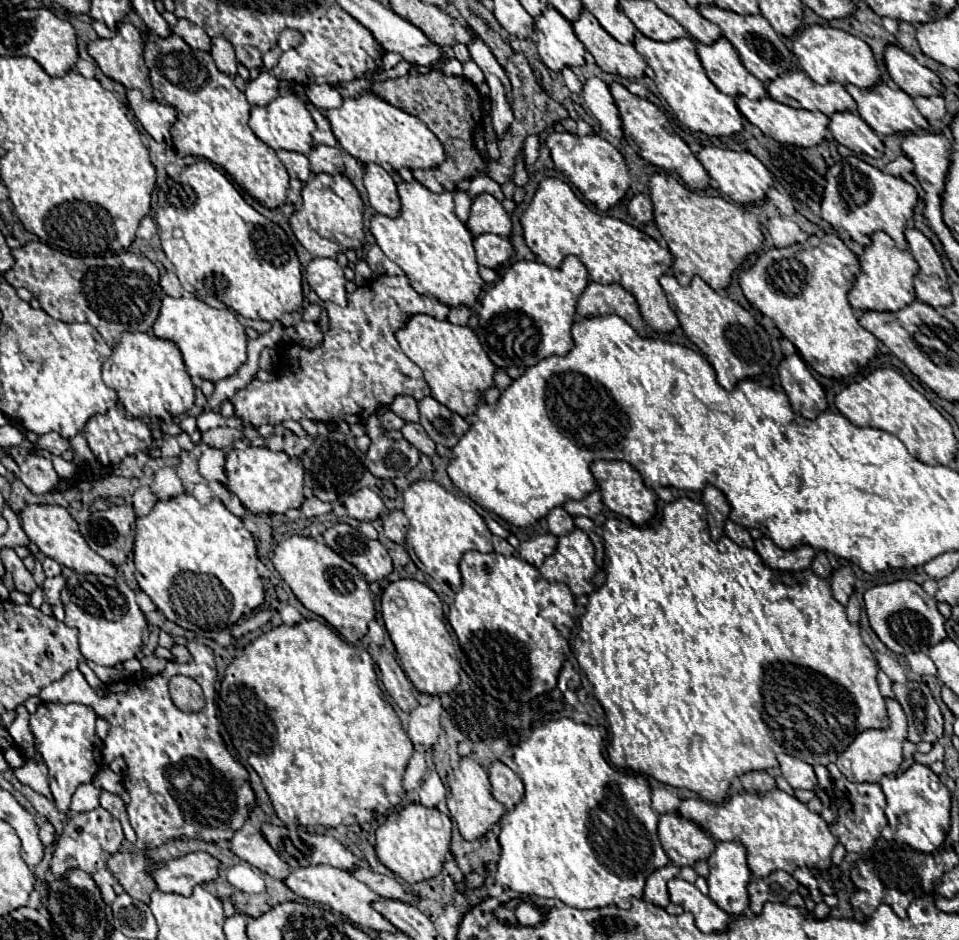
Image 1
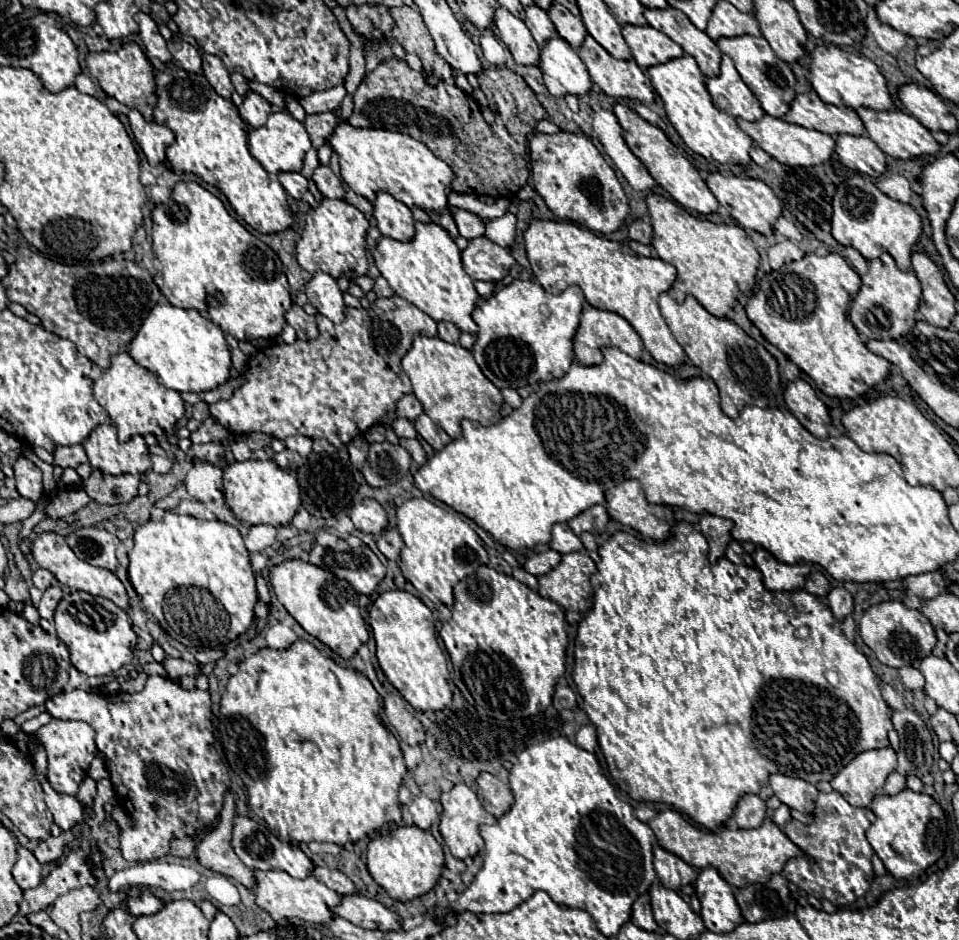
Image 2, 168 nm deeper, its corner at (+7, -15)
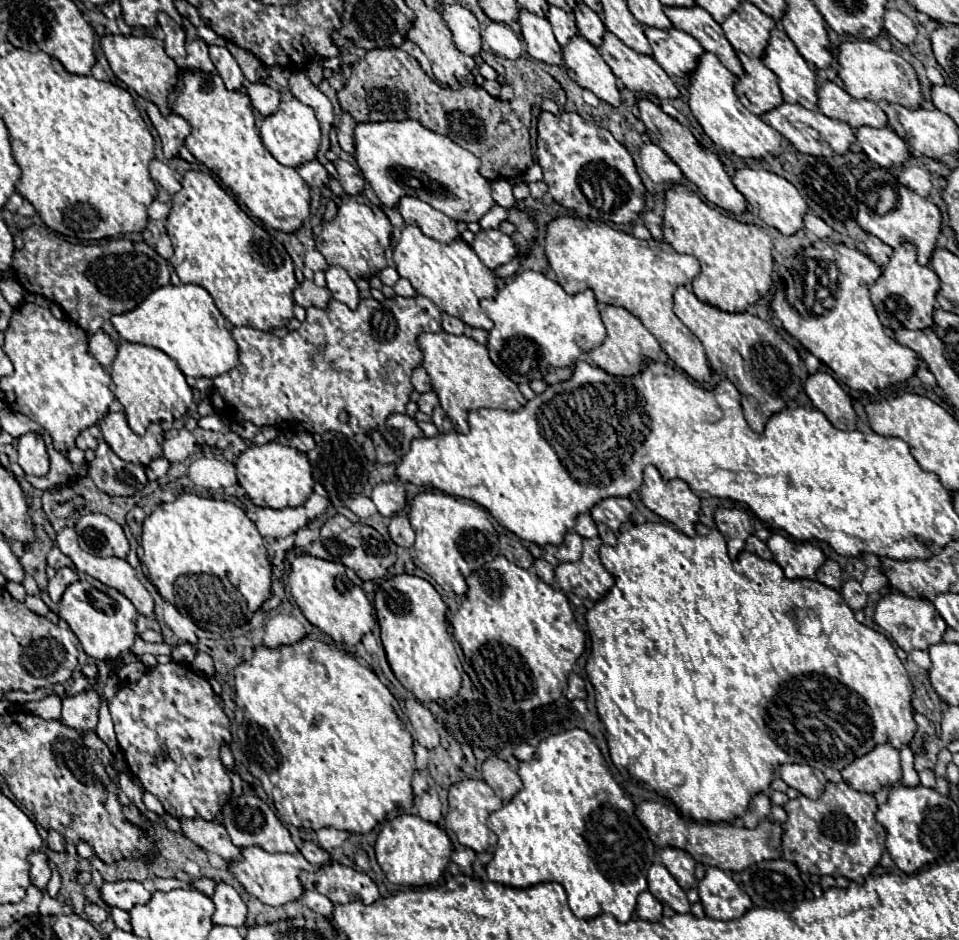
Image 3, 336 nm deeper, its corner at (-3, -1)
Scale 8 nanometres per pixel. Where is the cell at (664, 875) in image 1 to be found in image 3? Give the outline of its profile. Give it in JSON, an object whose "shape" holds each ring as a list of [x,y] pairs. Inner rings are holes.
{"shape":[[[648,891],[640,893],[638,905],[636,905],[636,917],[644,919],[644,921],[660,921],[662,903],[656,901],[656,897],[652,897],[652,893],[648,893]]]}

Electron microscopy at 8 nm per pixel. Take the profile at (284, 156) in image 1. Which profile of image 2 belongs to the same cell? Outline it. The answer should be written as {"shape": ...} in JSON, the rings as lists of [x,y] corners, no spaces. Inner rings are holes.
{"shape":[[[294,171],[278,173],[278,181],[288,191],[288,195],[292,195],[294,199],[302,199],[302,195],[308,191],[308,181],[300,173],[294,173]]]}

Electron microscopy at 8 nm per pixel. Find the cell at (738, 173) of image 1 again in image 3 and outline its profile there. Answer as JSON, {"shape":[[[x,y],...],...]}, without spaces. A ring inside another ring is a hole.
{"shape":[[[740,169],[736,171],[734,175],[734,185],[736,189],[746,197],[746,201],[758,211],[760,219],[770,225],[770,227],[776,227],[782,235],[794,235],[798,233],[800,229],[804,229],[804,215],[808,211],[808,205],[804,201],[804,197],[798,193],[798,189],[786,181],[784,177],[776,175],[776,173],[770,173],[770,171],[754,171],[754,169]]]}

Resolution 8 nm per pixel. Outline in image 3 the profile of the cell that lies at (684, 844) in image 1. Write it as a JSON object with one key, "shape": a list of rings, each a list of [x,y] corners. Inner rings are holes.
{"shape":[[[664,847],[660,851],[660,861],[666,865],[666,869],[672,873],[672,877],[676,877],[676,883],[684,891],[696,887],[696,877],[694,877],[696,861],[688,853],[684,853],[682,849]]]}

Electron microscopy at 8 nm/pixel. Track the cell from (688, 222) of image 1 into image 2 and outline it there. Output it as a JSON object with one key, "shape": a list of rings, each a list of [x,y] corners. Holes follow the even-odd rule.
{"shape":[[[650,193],[646,197],[646,205],[654,227],[652,247],[662,261],[674,265],[678,271],[670,295],[678,303],[682,303],[686,295],[694,295],[706,311],[726,317],[726,313],[734,307],[736,297],[754,287],[760,255],[752,239],[740,225],[712,223],[708,219],[694,217],[676,201],[658,193]]]}

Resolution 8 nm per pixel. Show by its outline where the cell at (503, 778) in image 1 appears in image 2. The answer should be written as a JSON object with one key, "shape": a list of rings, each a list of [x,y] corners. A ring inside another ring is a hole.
{"shape":[[[480,773],[476,793],[478,793],[478,799],[484,805],[484,809],[488,813],[492,813],[496,819],[502,817],[514,803],[510,787],[490,773]]]}

